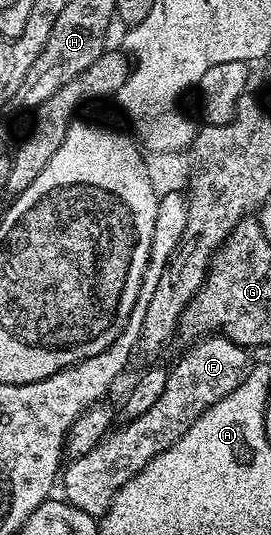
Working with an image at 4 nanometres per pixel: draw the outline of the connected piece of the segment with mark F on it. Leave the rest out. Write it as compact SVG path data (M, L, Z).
M206 336L186 350L189 351L171 366L167 388L163 388L163 396L159 396L158 402L151 404L143 416L128 419L124 423L126 426L110 429L89 452L72 459L64 467L59 478L60 489L61 486L65 489L64 501L93 517L101 517L109 510L119 488L155 456L171 448L171 444L175 444L175 440L179 440L179 436L183 436L183 432L187 432L187 428L191 428L211 404L227 397L245 379L251 366L245 355L248 354L246 347L224 336Z

